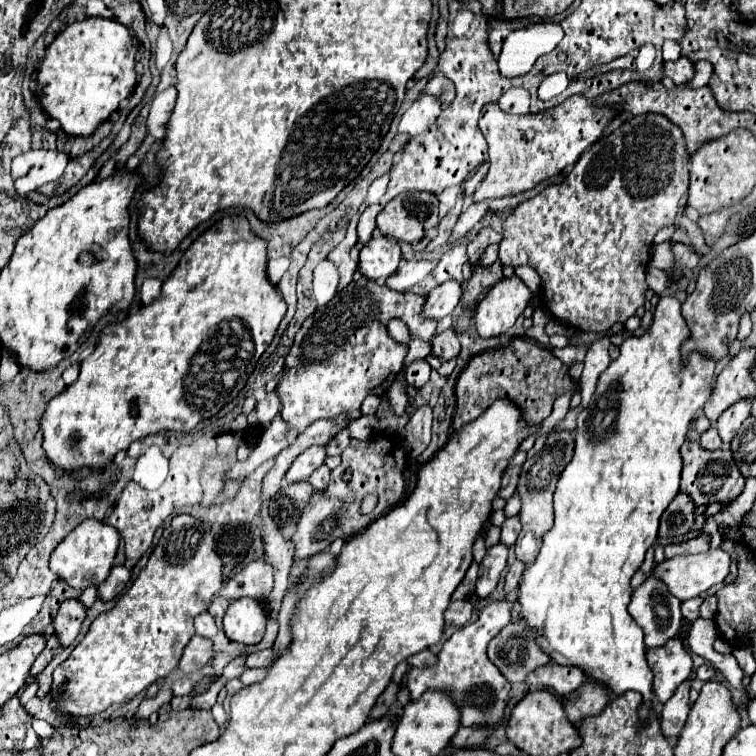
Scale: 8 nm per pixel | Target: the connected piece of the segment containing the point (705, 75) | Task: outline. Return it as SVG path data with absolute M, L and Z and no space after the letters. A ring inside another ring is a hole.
M697 61L697 63L695 63L695 75L693 75L693 79L687 83L687 87L697 89L697 87L707 85L707 81L709 81L711 75L713 75L711 63L709 63L709 61Z

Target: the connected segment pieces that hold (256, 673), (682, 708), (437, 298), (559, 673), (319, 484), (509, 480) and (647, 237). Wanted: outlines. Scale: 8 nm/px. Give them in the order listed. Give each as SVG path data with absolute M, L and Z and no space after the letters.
M245 669L239 679L241 679L243 685L253 685L253 683L261 681L261 679L267 675L267 671L269 671L269 669L263 669L263 671L259 671L259 669Z
M685 681L677 691L675 695L663 705L663 713L661 713L661 733L675 741L681 733L681 729L685 727L685 721L687 721L687 715L689 715L689 685L691 681Z
M445 281L445 283L437 285L427 295L427 301L423 307L423 317L441 319L445 315L451 315L453 309L457 307L461 295L463 295L463 287L457 281Z
M549 663L549 665L537 667L535 671L531 671L525 683L527 685L539 685L539 687L545 687L545 689L553 689L553 693L567 697L583 681L585 681L585 673L581 669Z
M321 465L317 471L311 473L309 483L313 485L315 491L323 491L323 489L327 489L327 485L329 485L329 473L331 473L331 471L329 471L327 465Z
M511 465L511 467L505 471L505 475L503 475L503 483L501 483L501 489L499 489L499 497L509 499L509 497L515 493L519 471L521 471L521 467L515 467L515 465Z
M647 113L647 115L639 115L639 117L631 117L627 121L621 123L621 127L617 127L613 133L609 133L603 139L597 139L581 157L579 161L573 165L571 173L565 175L561 185L551 185L545 191L541 191L539 195L535 195L533 199L521 203L503 223L503 239L499 243L499 261L501 265L531 265L539 277L541 277L541 291L545 297L545 303L549 307L549 311L553 313L555 319L567 321L573 327L579 327L581 331L605 331L615 323L625 323L631 315L635 315L639 311L639 307L643 307L645 303L645 291L649 289L649 285L645 283L645 271L651 259L651 247L653 247L653 237L655 233L665 227L665 225L673 225L675 215L679 211L679 201L681 197L687 193L689 187L689 153L685 147L685 139L681 129L671 123L667 117L657 115L657 113Z

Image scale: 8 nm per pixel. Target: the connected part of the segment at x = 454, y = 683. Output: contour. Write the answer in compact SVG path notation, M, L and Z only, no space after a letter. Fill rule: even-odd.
M491 601L479 615L477 621L457 629L443 645L437 655L439 661L433 667L413 667L407 673L407 689L411 699L417 699L425 689L445 689L451 693L455 703L461 709L461 725L463 727L489 727L495 729L503 717L503 709L509 701L511 685L501 675L501 671L487 659L487 643L511 623L511 607L509 601Z

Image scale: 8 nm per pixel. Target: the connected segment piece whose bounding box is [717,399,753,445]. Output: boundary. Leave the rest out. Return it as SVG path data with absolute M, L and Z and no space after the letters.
M739 401L735 405L731 405L717 421L717 429L719 429L719 435L721 435L721 441L725 445L731 443L731 439L735 437L735 431L741 427L741 423L751 415L751 403L753 401Z

